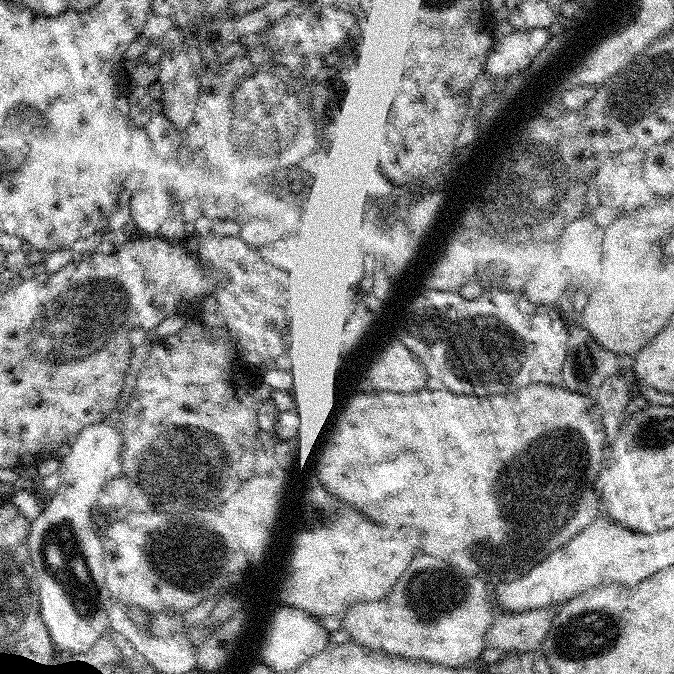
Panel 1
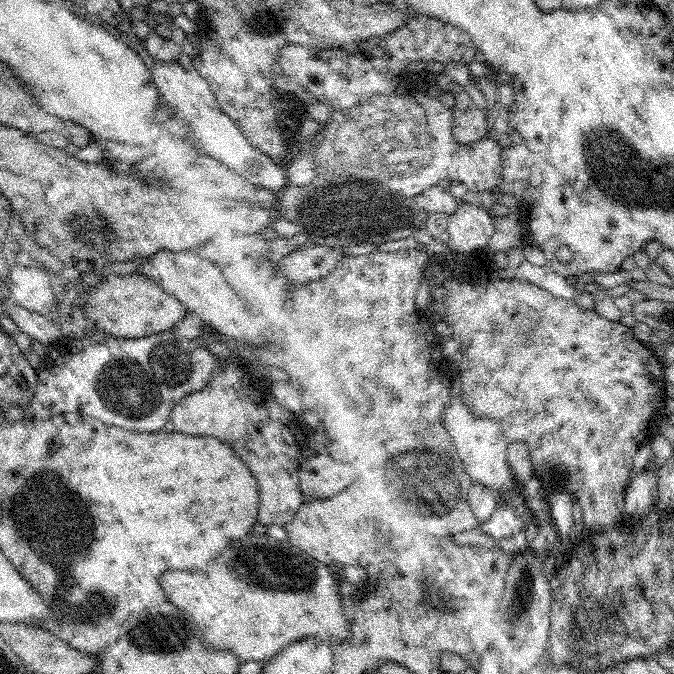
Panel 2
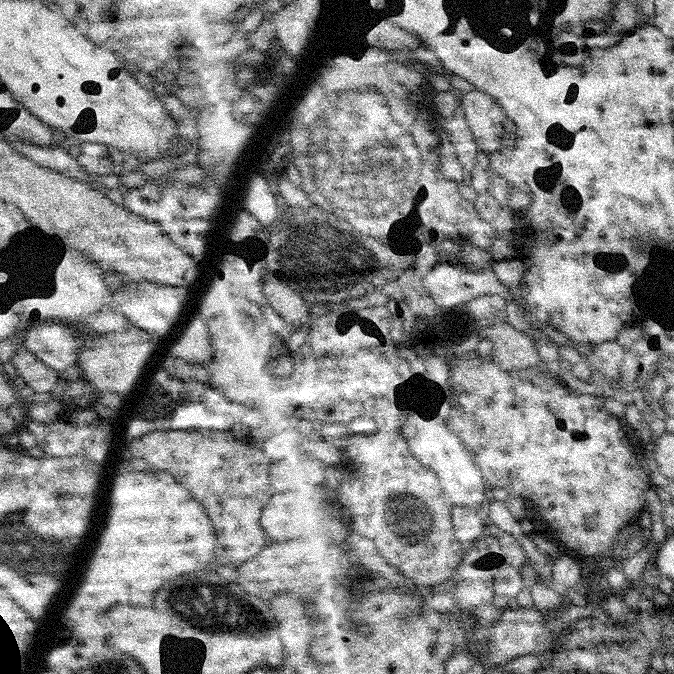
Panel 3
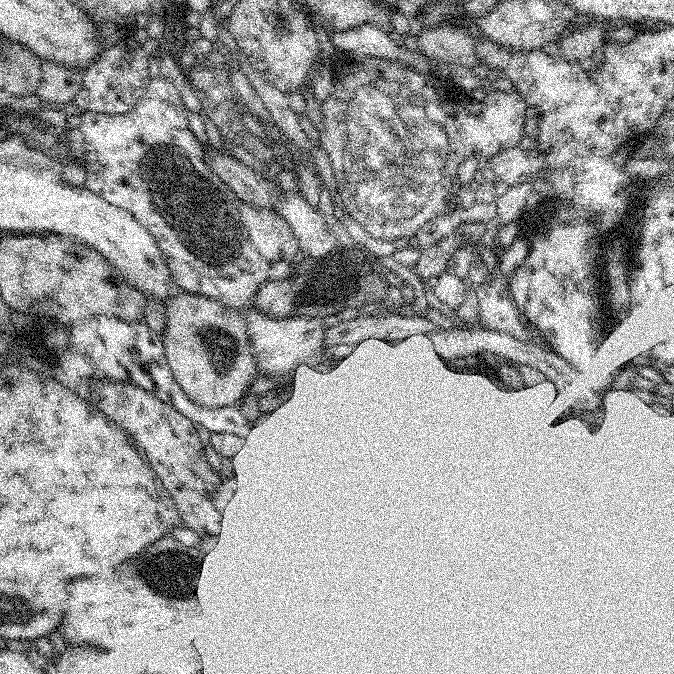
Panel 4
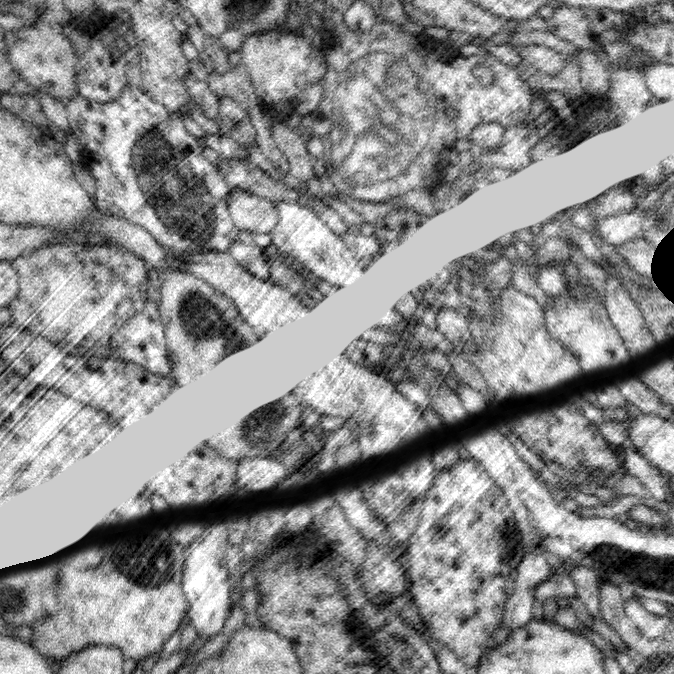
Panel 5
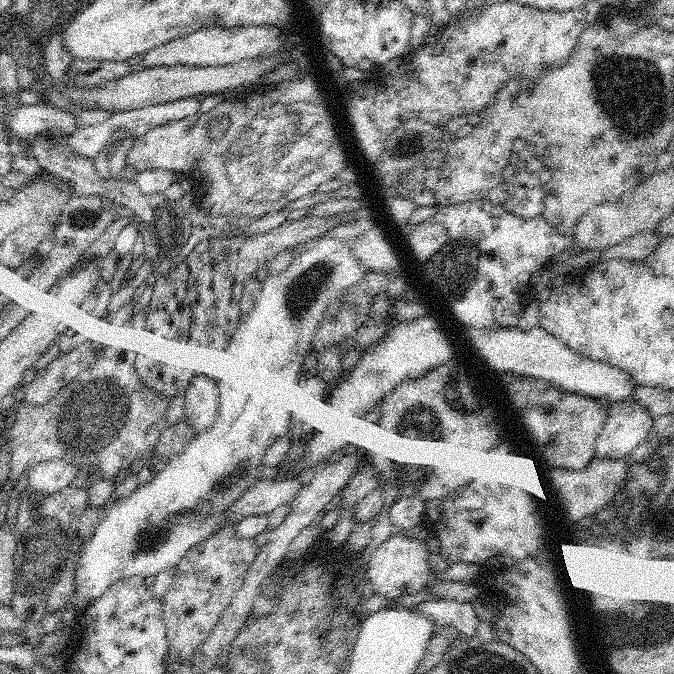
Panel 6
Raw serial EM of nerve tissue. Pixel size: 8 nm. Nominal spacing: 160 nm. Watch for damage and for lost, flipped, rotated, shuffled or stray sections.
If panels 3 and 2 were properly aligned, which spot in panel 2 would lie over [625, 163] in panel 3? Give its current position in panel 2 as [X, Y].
[617, 88]

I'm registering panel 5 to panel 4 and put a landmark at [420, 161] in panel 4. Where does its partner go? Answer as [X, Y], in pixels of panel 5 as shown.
[402, 130]

